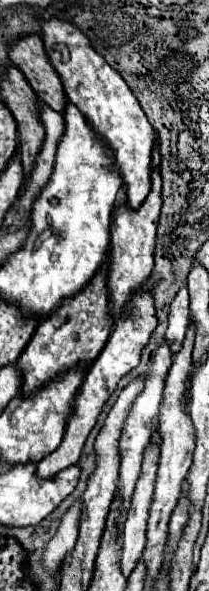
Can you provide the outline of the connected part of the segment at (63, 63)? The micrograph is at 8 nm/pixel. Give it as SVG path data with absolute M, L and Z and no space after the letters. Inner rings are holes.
M59 18L41 22L41 38L49 62L63 82L67 98L79 106L93 130L115 150L117 168L123 176L123 182L127 184L129 206L139 206L151 188L151 148L155 142L155 130L141 110L141 104L119 72L95 52L89 38L79 28L75 28L75 24L63 22Z

